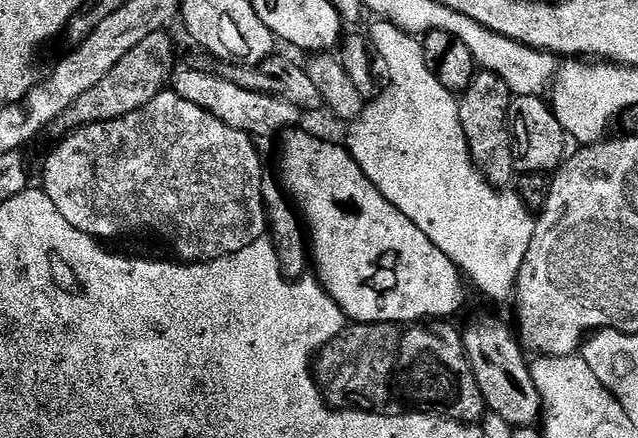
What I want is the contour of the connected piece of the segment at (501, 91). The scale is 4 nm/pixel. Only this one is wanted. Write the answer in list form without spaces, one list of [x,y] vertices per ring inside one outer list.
[[[481,70],[474,75],[458,101],[460,124],[463,126],[473,165],[476,166],[477,172],[498,190],[506,189],[515,178],[512,137],[508,129],[508,109],[512,97],[509,87],[496,74]]]

